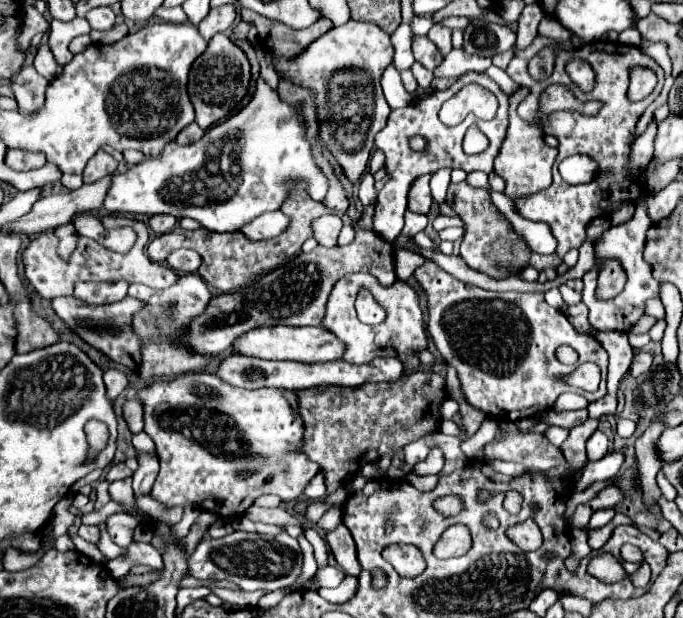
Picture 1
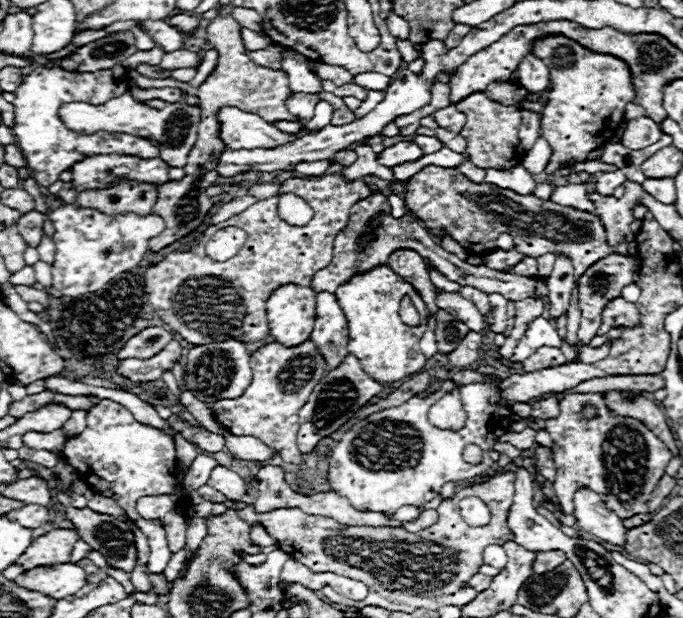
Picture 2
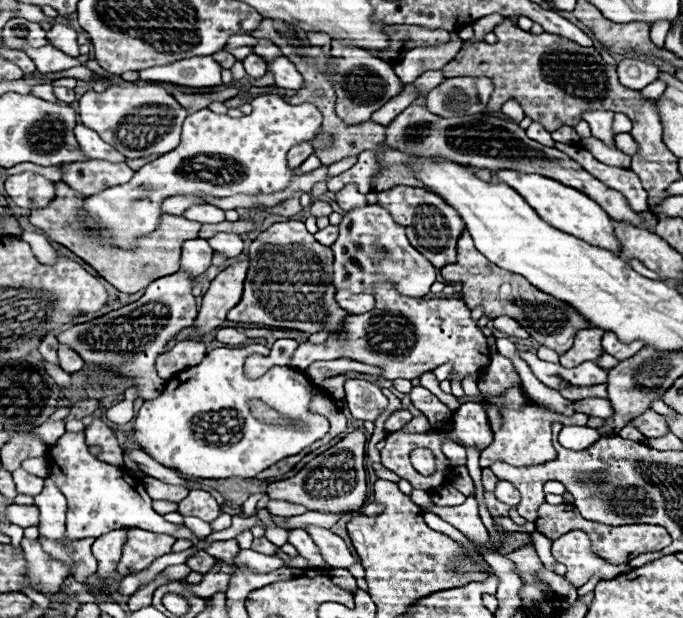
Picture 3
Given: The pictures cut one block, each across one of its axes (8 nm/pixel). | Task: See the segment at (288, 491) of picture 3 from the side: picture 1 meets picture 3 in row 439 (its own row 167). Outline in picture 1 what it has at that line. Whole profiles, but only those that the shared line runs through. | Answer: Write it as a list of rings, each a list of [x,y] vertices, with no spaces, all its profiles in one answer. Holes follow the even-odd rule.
[[[348,20],[346,26],[332,28],[320,36],[294,60],[276,60],[268,52],[266,58],[272,62],[276,72],[284,72],[292,82],[316,90],[320,138],[336,156],[346,176],[356,182],[366,170],[374,136],[386,126],[390,116],[390,106],[380,86],[386,66],[394,60],[390,36],[374,24]]]

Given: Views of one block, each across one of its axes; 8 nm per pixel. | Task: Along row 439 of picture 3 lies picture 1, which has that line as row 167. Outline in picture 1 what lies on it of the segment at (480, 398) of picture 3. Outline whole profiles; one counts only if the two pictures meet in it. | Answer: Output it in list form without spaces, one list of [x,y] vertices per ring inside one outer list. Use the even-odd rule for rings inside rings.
[[[518,88],[512,96],[510,96],[510,126],[506,132],[506,138],[500,146],[500,152],[494,160],[494,172],[498,176],[504,178],[506,182],[506,190],[504,194],[512,200],[520,198],[520,196],[530,196],[534,192],[540,192],[544,188],[548,188],[552,184],[552,164],[556,158],[556,148],[550,148],[544,142],[544,130],[538,124],[530,124],[526,120],[522,120],[516,112],[518,104],[530,94],[530,88]]]

